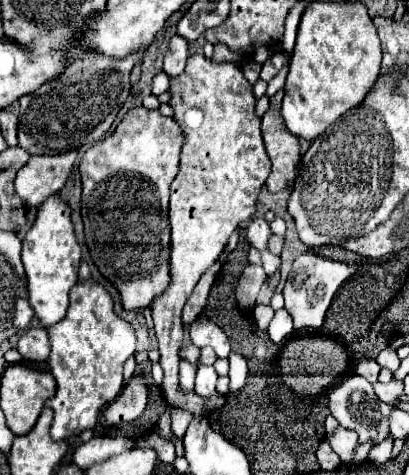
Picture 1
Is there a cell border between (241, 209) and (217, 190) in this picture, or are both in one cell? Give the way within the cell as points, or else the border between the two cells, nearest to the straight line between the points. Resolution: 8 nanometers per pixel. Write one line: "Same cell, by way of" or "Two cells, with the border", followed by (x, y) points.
Same cell, by way of (227, 204)

